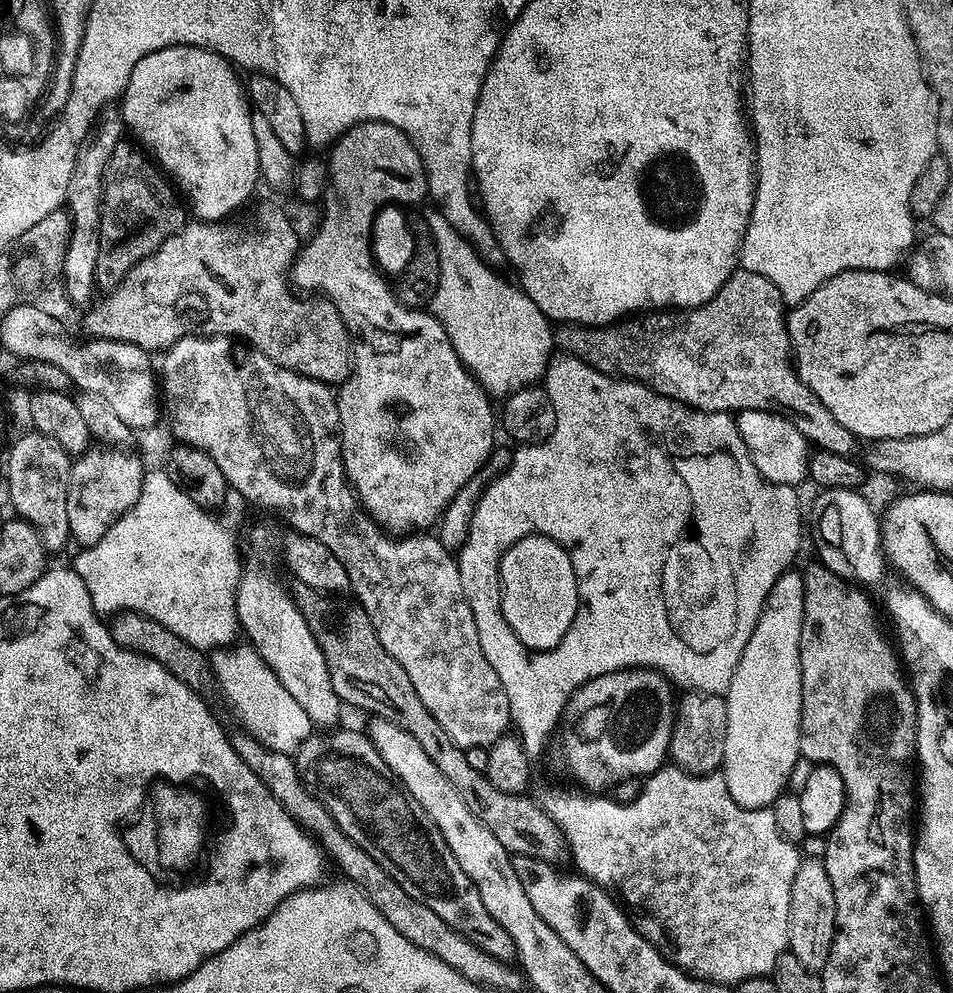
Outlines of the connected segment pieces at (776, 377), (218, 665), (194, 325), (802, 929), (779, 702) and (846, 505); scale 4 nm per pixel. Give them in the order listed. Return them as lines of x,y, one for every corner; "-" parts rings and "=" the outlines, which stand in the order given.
743,270
733,272
732,277
722,286
722,290
718,290
718,294
714,294
714,298
710,298
710,302
706,302
697,308
676,311
652,310
647,314
636,314
631,318
624,318
617,323
605,324
603,326
561,323
555,329
554,344
563,355
578,358
582,362
589,364
594,370
625,380
638,380
640,383
645,384
647,388
653,388
658,394
668,396
670,399
677,400
683,404
689,404
690,407
697,408
703,412
739,414
746,410
762,410
763,412
791,414
796,419
797,430
817,449
824,449
834,454
851,457
853,455
852,447
858,444
857,437
852,436
850,430
846,430
846,426
842,426
842,422
838,422
838,418
834,418
834,414
830,414
830,410
826,410
826,406
822,406
822,402
816,397
814,390
810,390
810,386
806,386
801,382
800,376
794,367
792,345
788,343
786,305
780,296
780,291
774,286
774,282
762,278
762,274
754,274
753,272
745,272
=
237,642
227,648
218,648
210,656
210,676
216,679
230,711
236,715
241,729
275,752
295,753
300,745
313,735
314,726
298,706
298,698
278,682
278,674
247,643
=
268,200
254,204
247,209
248,216
241,220
225,218
185,223
180,232
166,238
158,250
134,265
124,275
124,281
105,295
108,297
101,304
93,303
87,309
89,312
84,316
87,335
97,340
133,343
149,354
163,353
183,336
239,338
270,358
273,364
329,386
339,385
350,371
348,328
331,300
299,300
295,296
297,293
290,287
290,273
302,240
296,237
295,226
278,205
=
801,859
798,874
794,874
794,886
790,890
788,948
809,972
819,973
832,952
832,939
835,933
836,903
834,886
830,886
830,874
826,874
823,859
=
789,570
780,575
774,582
766,602
762,606
762,614
754,626
754,634
750,634
750,642
746,642
746,650
742,650
742,658
734,670
734,678
726,693
728,706
728,725
726,726
726,750
722,775
730,790
730,798
738,802
740,808
771,808
779,796
785,794
789,787
788,779
800,755
800,715
802,714
802,666
800,665
800,639
802,638
802,618
804,617
804,578
799,571
=
855,488
823,489
816,500
820,513
816,516
816,552
819,563
831,572
839,572
848,578
856,578
859,572
868,572
872,580
880,580
886,572
886,561
880,546
878,512

